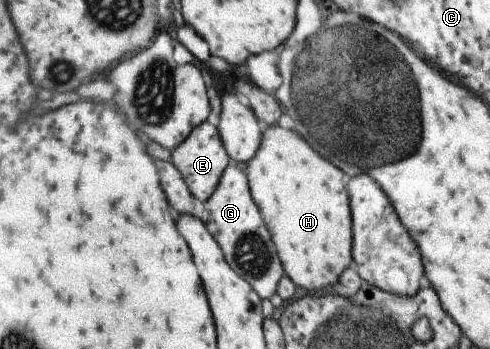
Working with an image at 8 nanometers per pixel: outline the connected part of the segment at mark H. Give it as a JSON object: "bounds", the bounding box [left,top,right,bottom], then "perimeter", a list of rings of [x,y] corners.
{"bounds":[247,125,354,292],"perimeter":[[[277,125],[266,128],[260,150],[256,158],[248,163],[247,172],[253,199],[272,232],[281,260],[285,262],[286,275],[296,286],[307,291],[322,292],[327,286],[333,288],[341,274],[354,263],[353,210],[347,175],[329,160],[321,158],[321,154],[303,136]]]}

